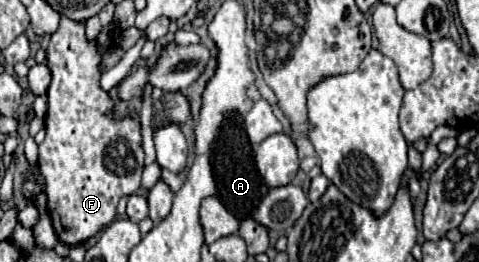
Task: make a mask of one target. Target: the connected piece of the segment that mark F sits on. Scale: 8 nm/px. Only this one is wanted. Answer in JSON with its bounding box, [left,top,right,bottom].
[39,17,143,245]

